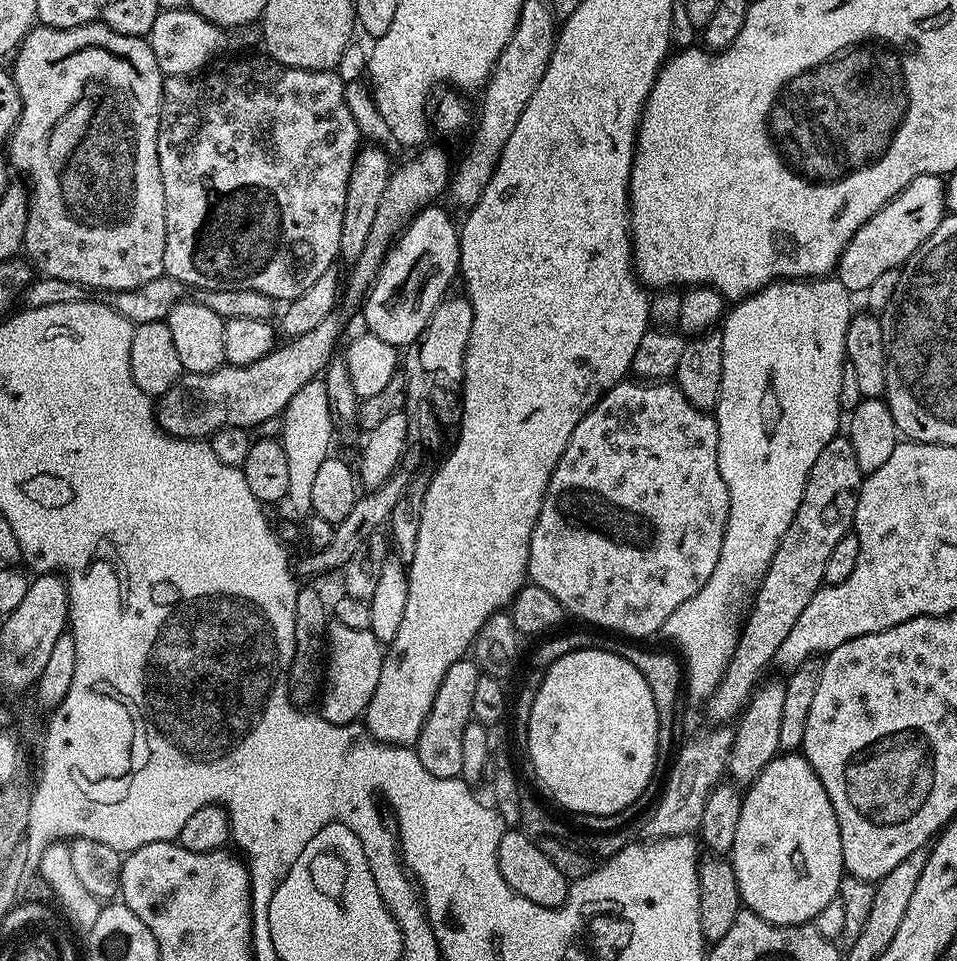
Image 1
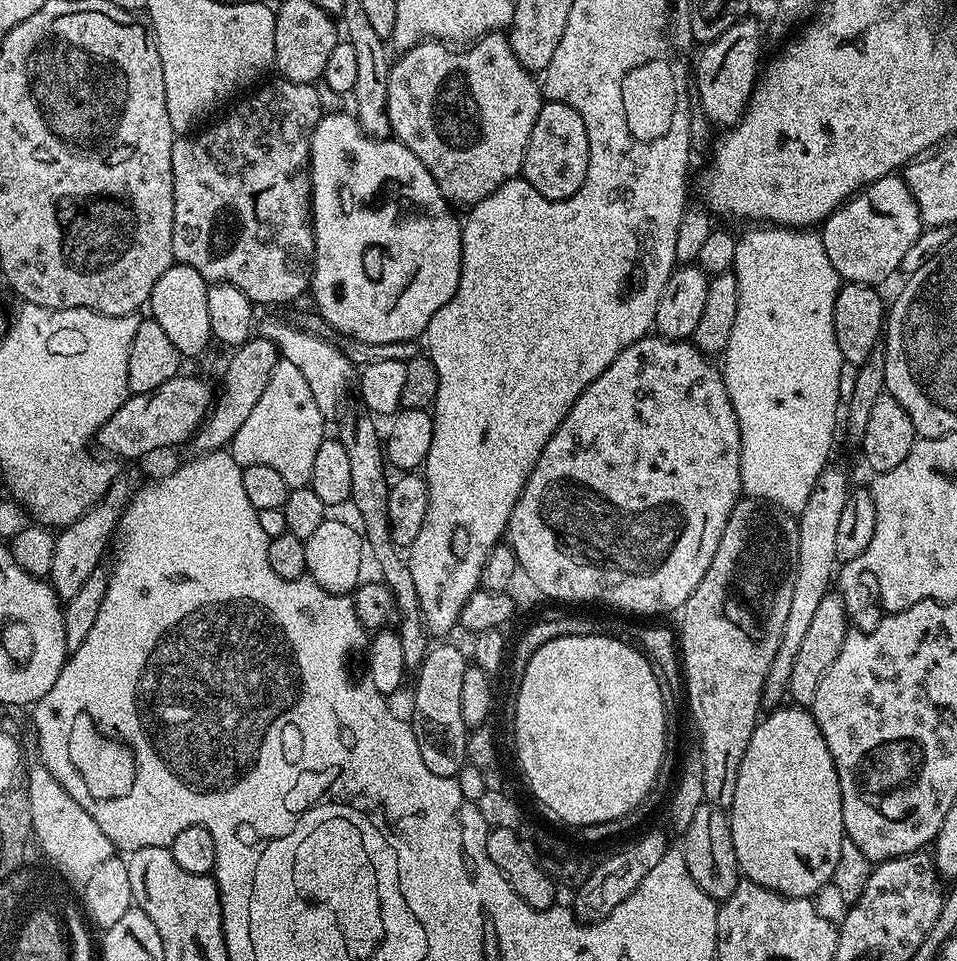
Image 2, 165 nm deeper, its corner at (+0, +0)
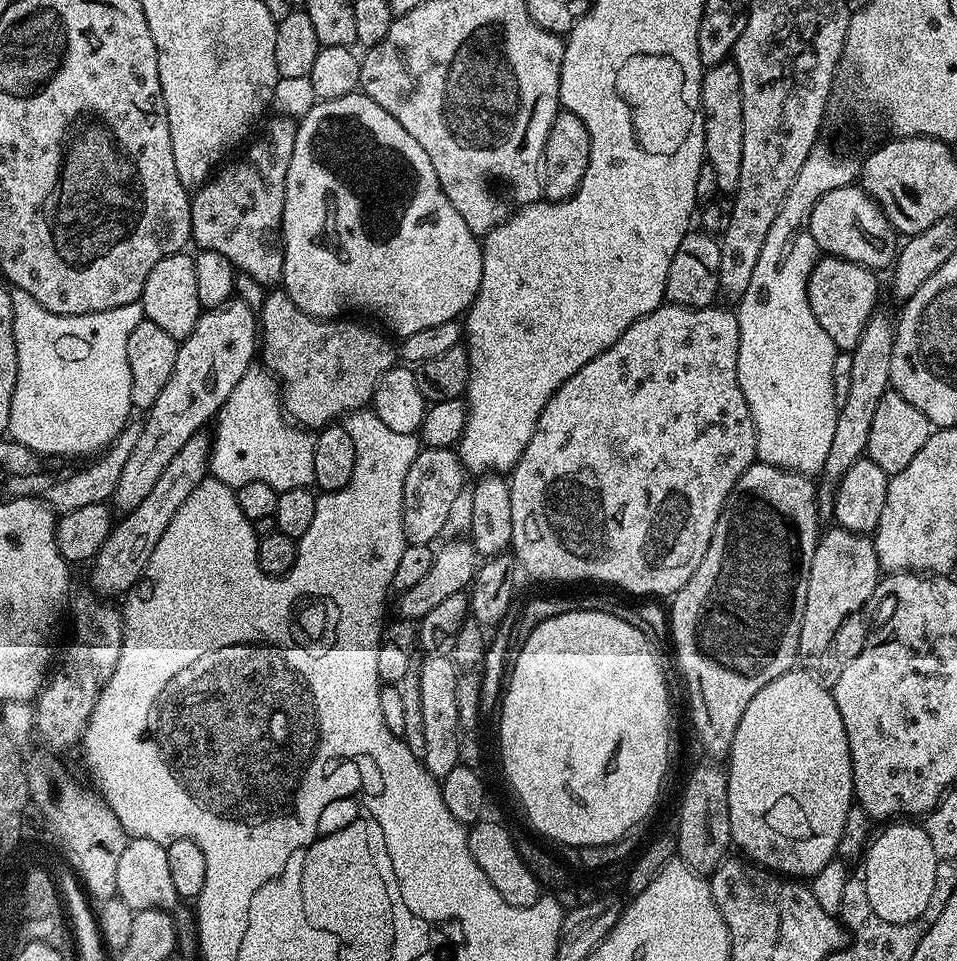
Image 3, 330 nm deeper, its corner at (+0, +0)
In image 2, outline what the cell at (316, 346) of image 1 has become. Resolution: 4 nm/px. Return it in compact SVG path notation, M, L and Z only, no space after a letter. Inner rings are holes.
M181 374L170 378L170 382L162 382L158 390L150 390L146 394L132 394L114 414L104 423L95 434L94 440L109 457L117 456L120 460L136 460L139 456L144 456L147 452L156 452L159 448L172 448L175 444L180 444L183 440L191 441L197 429L207 419L209 412L213 408L214 393L212 388L204 380L199 380L196 376Z

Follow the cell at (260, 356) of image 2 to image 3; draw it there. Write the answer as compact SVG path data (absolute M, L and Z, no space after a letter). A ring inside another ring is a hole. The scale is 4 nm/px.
M199 432L192 435L190 441L170 460L153 489L146 494L146 498L132 512L125 513L120 518L122 520L119 519L113 530L109 531L106 542L96 552L90 566L90 580L97 595L104 598L121 597L130 592L133 585L140 580L150 554L154 552L154 547L158 546L158 541L166 532L174 514L181 509L183 502L186 502L186 498L201 482L207 479L210 449L211 437L207 433Z

